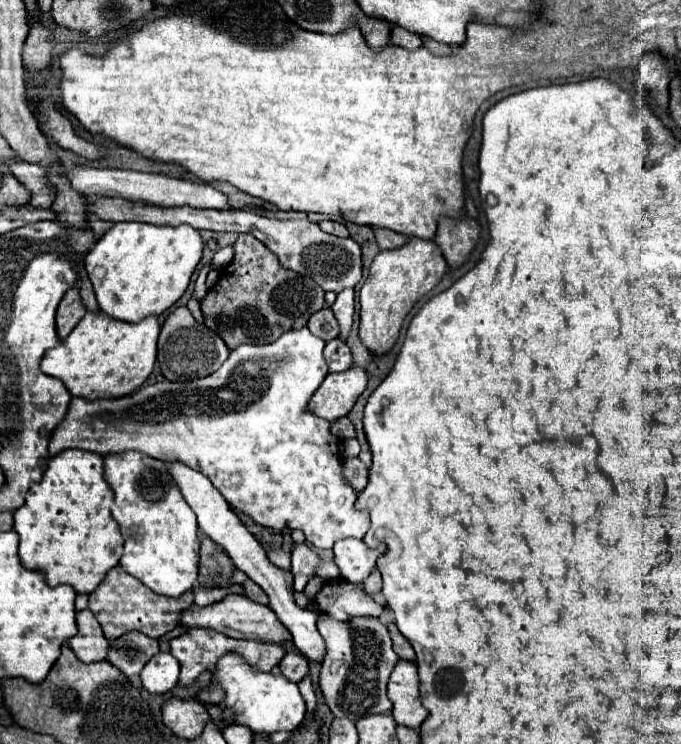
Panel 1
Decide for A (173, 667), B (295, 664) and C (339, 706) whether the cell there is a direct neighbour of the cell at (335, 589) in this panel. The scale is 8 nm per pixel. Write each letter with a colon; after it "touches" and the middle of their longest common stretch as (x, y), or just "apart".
A: apart
B: apart
C: touches (350, 619)

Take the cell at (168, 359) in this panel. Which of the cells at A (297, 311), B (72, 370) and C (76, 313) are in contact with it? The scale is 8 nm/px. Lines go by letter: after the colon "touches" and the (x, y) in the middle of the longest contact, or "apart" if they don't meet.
A: touches (218, 335)
B: touches (156, 345)
C: apart

